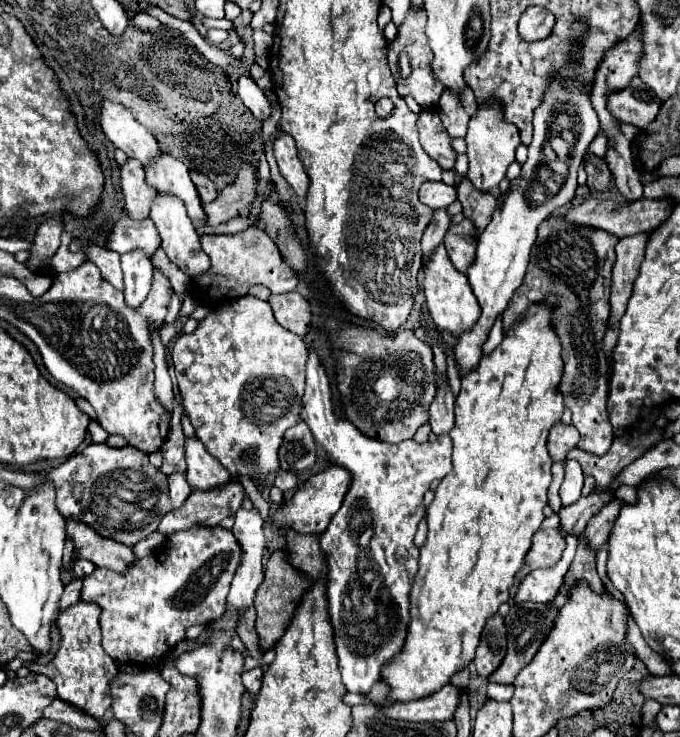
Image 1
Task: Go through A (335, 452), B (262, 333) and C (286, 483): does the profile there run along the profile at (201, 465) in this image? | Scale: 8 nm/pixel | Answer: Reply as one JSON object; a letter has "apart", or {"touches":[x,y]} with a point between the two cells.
{"A":"apart","B":{"touches":[213,456]},"C":"apart"}

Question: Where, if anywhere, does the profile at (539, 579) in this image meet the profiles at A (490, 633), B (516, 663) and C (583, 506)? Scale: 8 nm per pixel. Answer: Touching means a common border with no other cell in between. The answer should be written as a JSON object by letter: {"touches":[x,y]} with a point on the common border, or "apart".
{"A":"apart","B":{"touches":[533,601]},"C":{"touches":[572,532]}}

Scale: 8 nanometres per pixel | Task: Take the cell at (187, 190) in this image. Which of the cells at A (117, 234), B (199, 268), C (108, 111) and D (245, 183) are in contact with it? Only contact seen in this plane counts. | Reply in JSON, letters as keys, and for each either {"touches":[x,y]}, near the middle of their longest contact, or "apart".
{"A":"apart","B":{"touches":[183,205]},"C":{"touches":[154,161]},"D":{"touches":[205,213]}}

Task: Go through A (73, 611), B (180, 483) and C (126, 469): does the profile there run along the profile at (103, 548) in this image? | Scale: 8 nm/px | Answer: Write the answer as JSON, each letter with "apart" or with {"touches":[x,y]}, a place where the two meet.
{"A":"apart","B":"apart","C":{"touches":[97,531]}}

